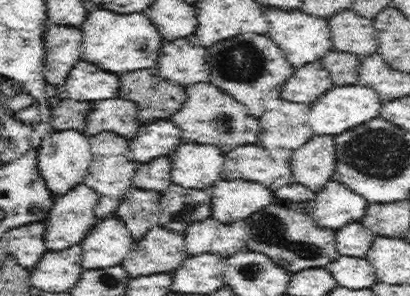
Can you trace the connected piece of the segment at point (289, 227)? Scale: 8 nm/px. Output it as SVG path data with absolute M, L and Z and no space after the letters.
M277 198L269 207L252 214L248 220L251 236L245 249L262 252L283 267L288 273L304 271L308 268L328 266L340 255L336 249L336 231L331 228L319 228L312 217L314 202L289 202Z

